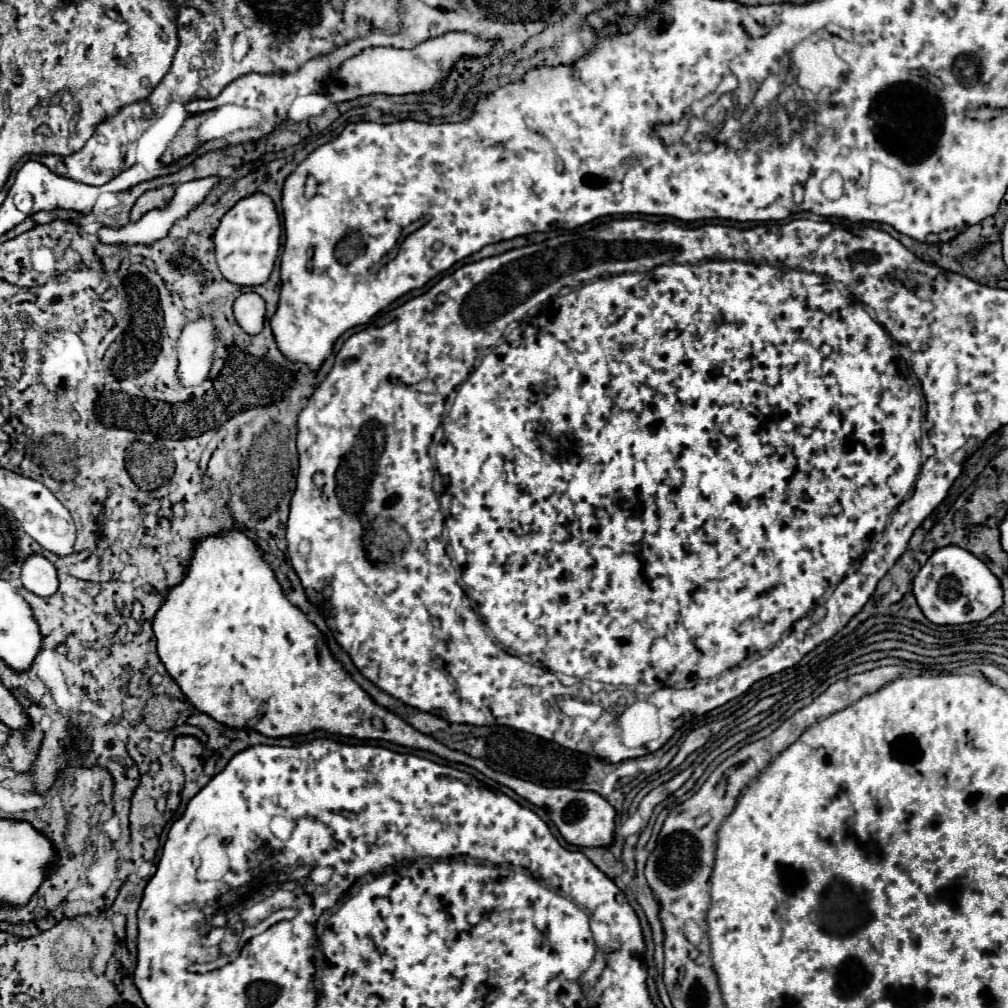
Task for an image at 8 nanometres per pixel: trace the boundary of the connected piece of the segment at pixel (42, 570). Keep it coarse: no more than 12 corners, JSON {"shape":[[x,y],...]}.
{"shape":[[42,554],[24,558],[20,578],[38,596],[58,590],[56,568]]}

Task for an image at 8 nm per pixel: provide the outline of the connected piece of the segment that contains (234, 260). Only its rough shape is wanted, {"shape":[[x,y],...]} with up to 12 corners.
{"shape":[[266,194],[230,208],[214,234],[222,276],[264,284],[280,250]]}

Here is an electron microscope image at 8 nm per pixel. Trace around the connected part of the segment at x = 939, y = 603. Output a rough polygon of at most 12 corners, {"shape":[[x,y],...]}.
{"shape":[[960,546],[938,548],[914,578],[934,624],[980,622],[1000,580]]}

